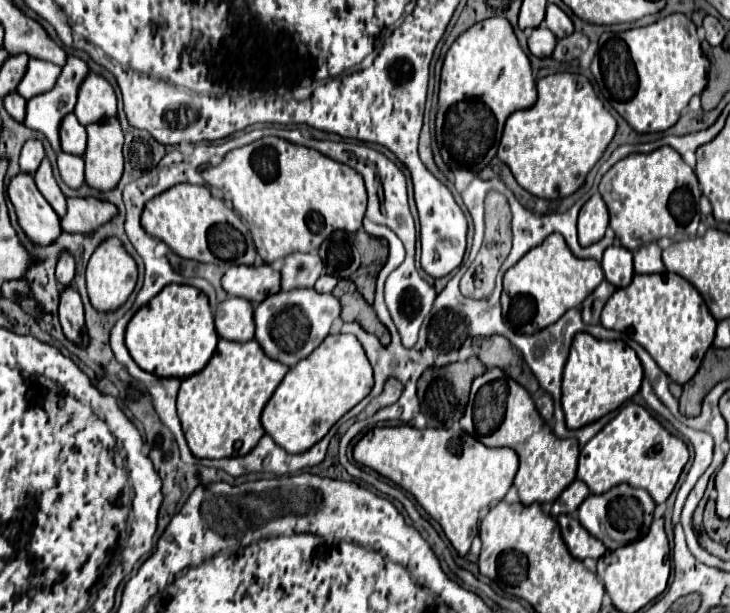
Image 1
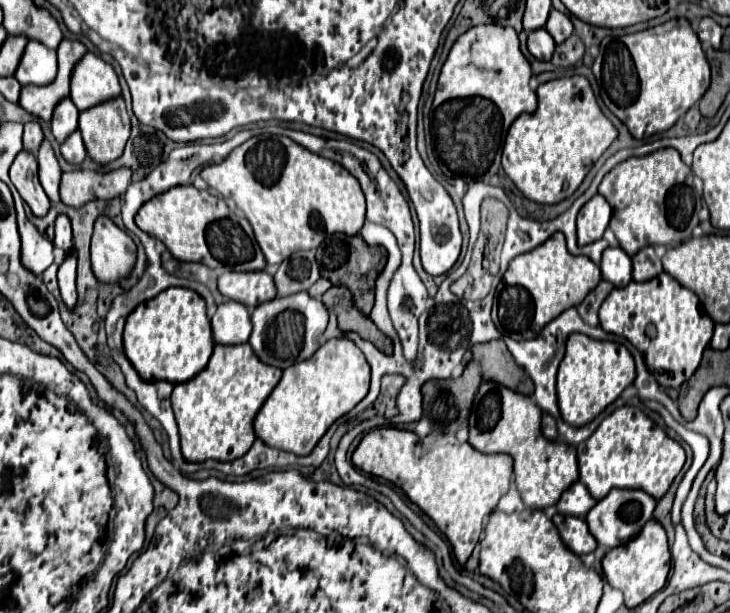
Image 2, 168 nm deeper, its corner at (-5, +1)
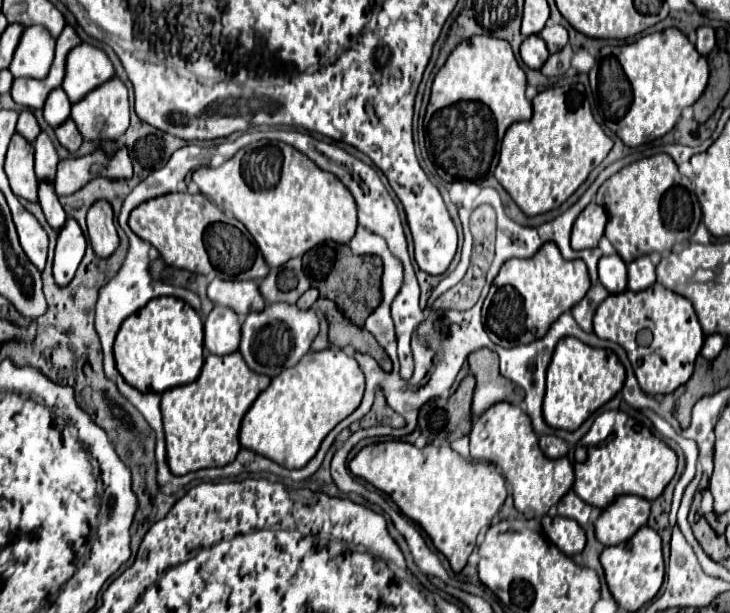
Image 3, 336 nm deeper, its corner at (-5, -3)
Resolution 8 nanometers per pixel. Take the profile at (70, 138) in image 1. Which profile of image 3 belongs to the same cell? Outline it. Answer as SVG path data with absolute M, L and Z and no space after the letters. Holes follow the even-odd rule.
M56 87L48 95L48 99L44 103L44 119L48 121L48 125L58 127L64 119L70 117L70 107L72 107L72 103L68 101L64 89L62 87Z

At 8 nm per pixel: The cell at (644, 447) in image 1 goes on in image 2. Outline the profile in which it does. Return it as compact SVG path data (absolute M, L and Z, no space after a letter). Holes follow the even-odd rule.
M626 405L608 415L592 437L578 445L580 483L588 487L594 499L602 499L616 487L642 489L656 499L664 497L676 475L682 471L686 453L676 439L652 437L654 427L654 421L644 415L642 409Z

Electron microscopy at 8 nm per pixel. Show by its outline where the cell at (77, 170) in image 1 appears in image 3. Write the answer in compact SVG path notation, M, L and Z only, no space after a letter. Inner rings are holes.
M66 119L62 125L56 127L56 137L58 137L58 141L60 141L70 153L78 151L80 143L82 143L82 135L80 135L80 131L76 129L76 125L74 125L72 119Z

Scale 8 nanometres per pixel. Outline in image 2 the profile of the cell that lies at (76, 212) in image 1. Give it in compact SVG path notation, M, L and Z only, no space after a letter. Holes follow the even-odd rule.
M118 169L106 175L100 175L94 171L64 173L60 183L60 197L66 205L76 209L96 199L110 201L126 193L130 175L132 173L128 173L128 169Z

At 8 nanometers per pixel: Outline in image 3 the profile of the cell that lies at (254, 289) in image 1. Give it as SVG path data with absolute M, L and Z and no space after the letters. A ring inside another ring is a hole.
M216 277L208 283L206 293L212 303L228 307L238 315L248 315L266 307L254 281L224 281Z

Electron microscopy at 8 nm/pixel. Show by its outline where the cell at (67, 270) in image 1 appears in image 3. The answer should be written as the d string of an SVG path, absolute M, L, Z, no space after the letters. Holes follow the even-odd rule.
M40 181L38 183L38 203L46 215L46 221L54 227L54 229L60 229L64 225L64 219L66 219L66 213L58 201L58 195L54 193L54 183L46 183L46 181Z

